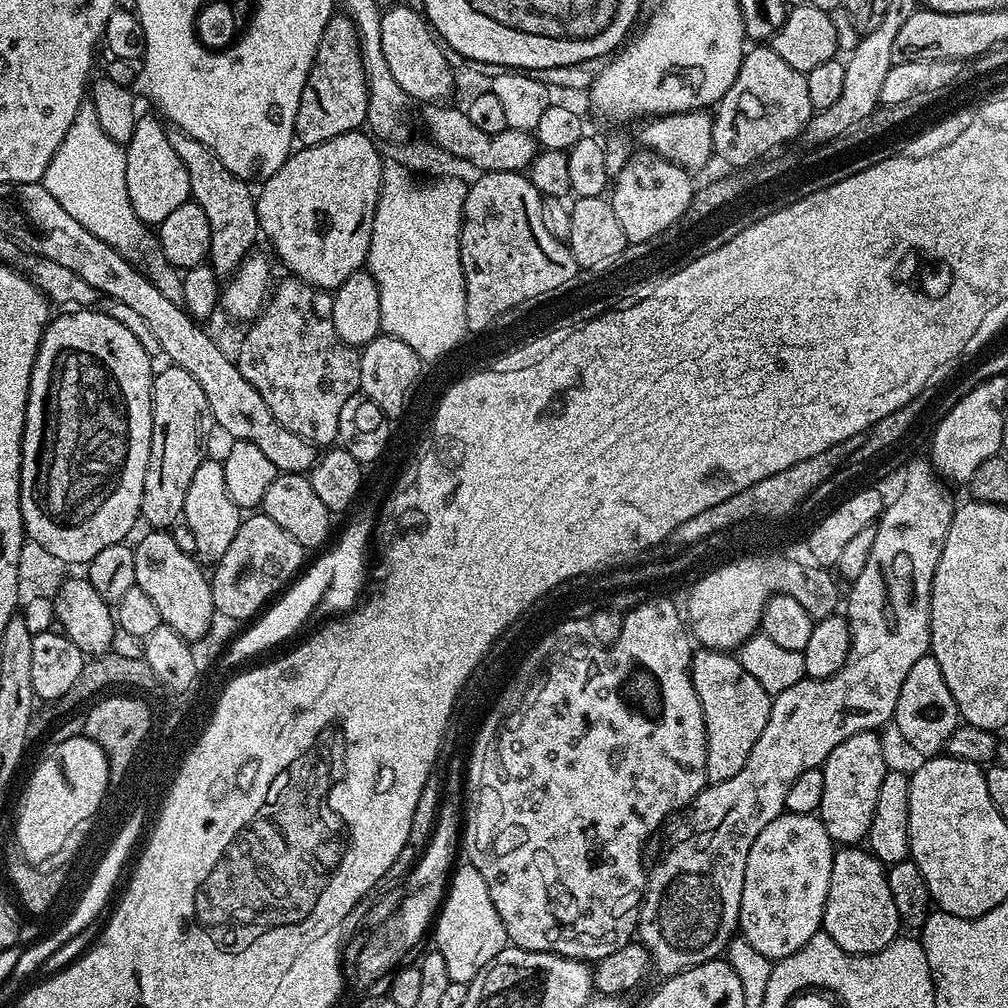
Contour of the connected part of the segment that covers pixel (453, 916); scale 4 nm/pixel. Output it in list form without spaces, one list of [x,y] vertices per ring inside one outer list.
[[[464,862],[451,873],[438,915],[434,920],[435,951],[446,958],[452,982],[469,985],[472,979],[509,943],[506,926],[490,902],[486,878],[478,874],[473,864]]]

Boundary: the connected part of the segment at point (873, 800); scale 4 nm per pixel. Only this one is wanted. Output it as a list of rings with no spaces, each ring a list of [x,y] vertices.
[[[875,731],[859,732],[846,742],[838,742],[834,750],[823,762],[824,781],[822,782],[822,802],[819,818],[822,826],[826,826],[826,834],[830,834],[833,842],[840,846],[856,846],[867,837],[870,822],[874,818],[874,806],[878,803],[878,790],[882,787],[882,778],[886,771],[882,756],[882,742]]]

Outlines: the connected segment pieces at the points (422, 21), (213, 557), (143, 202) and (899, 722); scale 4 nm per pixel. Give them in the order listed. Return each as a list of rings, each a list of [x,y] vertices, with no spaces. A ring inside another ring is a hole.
[[[396,4],[393,8],[385,7],[380,14],[382,26],[382,55],[394,82],[402,86],[405,97],[412,96],[419,102],[444,102],[452,92],[454,69],[448,64],[443,54],[442,44],[434,35],[427,19],[419,11]]]
[[[205,458],[190,482],[190,490],[186,490],[186,502],[182,517],[183,523],[188,524],[190,531],[194,534],[197,561],[208,566],[215,565],[216,561],[222,558],[222,554],[226,554],[230,542],[234,542],[234,534],[238,534],[241,519],[242,509],[232,501],[226,490],[226,474],[223,463],[219,459]]]
[[[141,115],[137,119],[133,136],[126,143],[126,190],[130,194],[130,206],[134,206],[134,214],[138,214],[140,221],[159,226],[178,206],[189,203],[192,191],[190,174],[186,174],[182,158],[174,154],[174,146],[166,138],[165,125],[152,116]]]
[[[931,654],[914,662],[913,669],[903,682],[892,720],[907,742],[924,757],[939,755],[945,749],[950,734],[960,723],[959,712],[953,695],[942,678],[941,666]]]

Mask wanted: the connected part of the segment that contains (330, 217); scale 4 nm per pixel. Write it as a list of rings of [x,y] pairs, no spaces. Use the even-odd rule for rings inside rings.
[[[360,130],[347,132],[321,144],[297,147],[284,165],[259,185],[260,192],[258,188],[256,213],[263,239],[272,243],[275,259],[280,259],[295,279],[304,280],[315,288],[340,288],[350,274],[365,267],[368,259],[384,164],[376,149],[377,141],[362,133]]]

